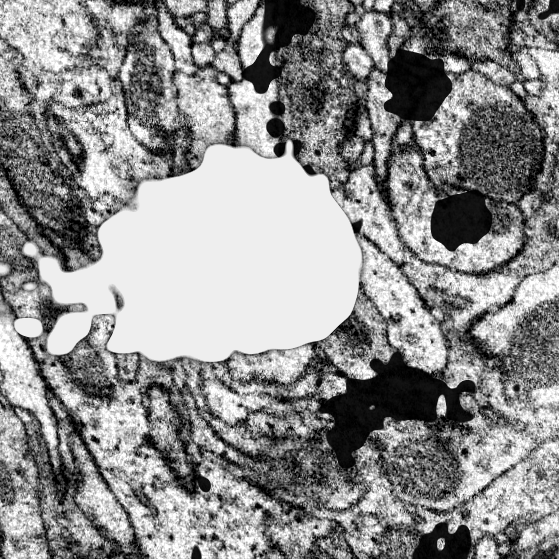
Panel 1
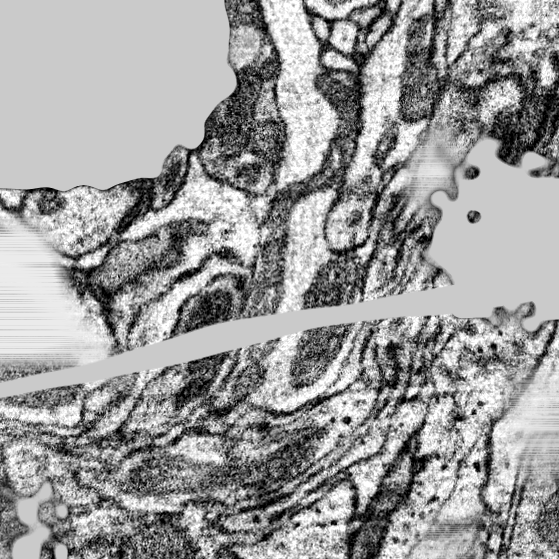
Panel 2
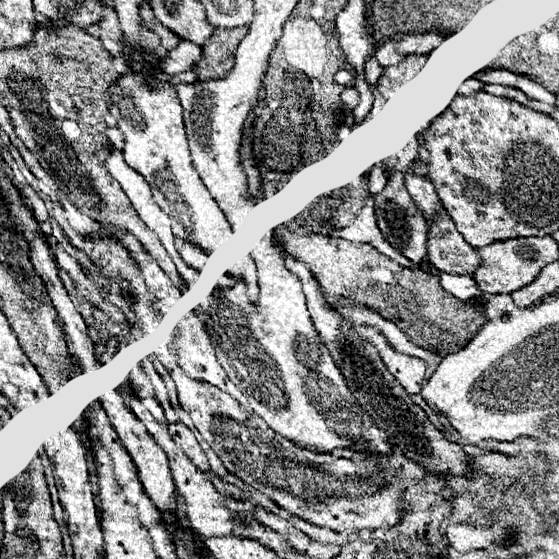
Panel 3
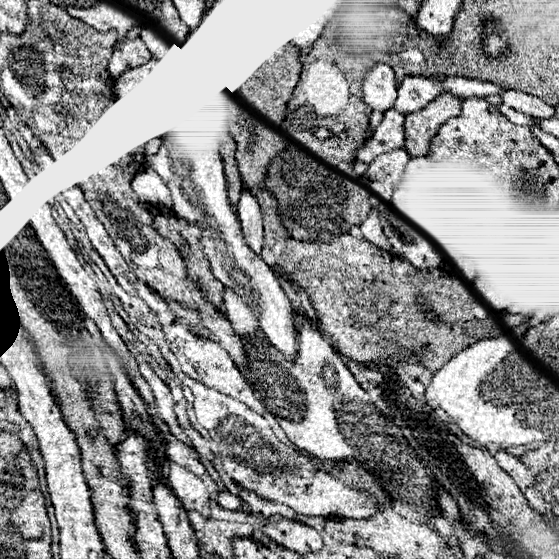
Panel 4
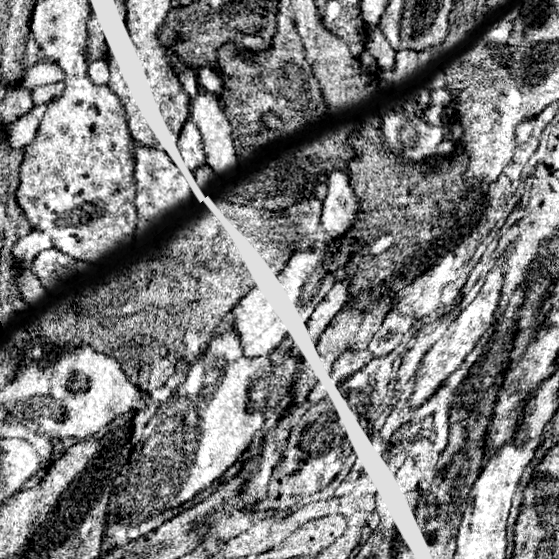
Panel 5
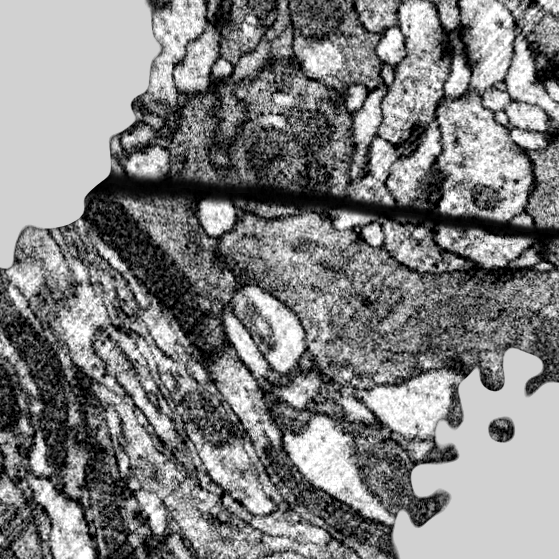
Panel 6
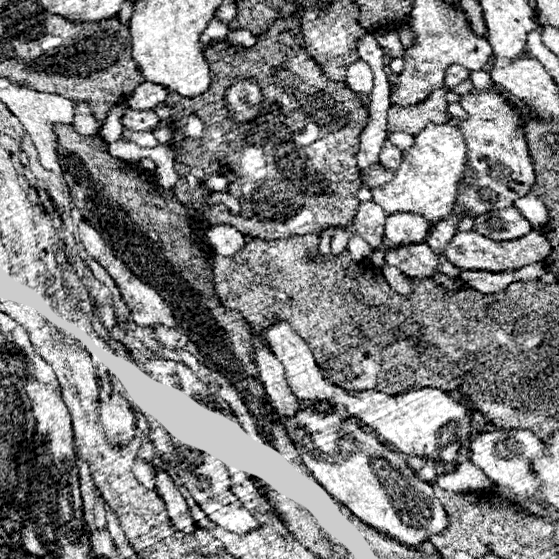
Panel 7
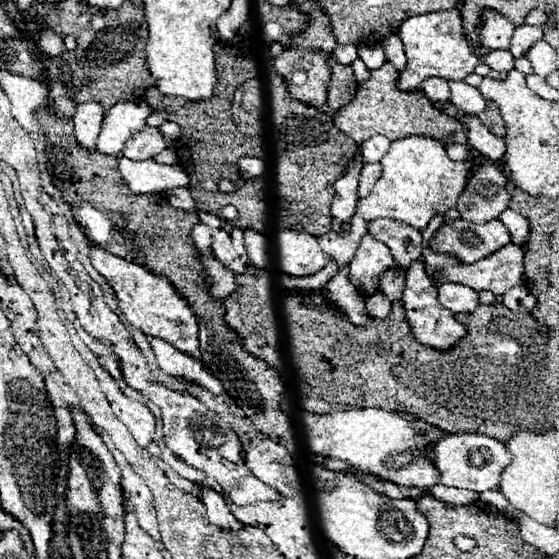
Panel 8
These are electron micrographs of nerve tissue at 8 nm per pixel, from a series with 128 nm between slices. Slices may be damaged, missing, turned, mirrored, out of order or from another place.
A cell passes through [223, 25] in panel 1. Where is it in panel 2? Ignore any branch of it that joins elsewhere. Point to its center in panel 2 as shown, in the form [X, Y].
[343, 32]

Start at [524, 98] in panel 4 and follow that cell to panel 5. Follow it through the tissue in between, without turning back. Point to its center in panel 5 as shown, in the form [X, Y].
[18, 102]

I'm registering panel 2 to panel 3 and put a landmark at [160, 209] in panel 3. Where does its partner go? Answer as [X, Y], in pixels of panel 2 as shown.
[386, 206]

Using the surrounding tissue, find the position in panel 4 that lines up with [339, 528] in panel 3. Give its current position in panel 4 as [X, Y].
[341, 514]

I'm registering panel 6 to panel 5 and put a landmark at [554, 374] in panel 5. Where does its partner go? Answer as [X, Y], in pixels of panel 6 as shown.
[11, 375]

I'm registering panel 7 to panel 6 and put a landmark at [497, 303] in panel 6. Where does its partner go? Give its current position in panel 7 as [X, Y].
[507, 309]

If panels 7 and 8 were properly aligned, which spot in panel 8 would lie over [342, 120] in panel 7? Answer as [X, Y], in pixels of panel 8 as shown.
[320, 131]

